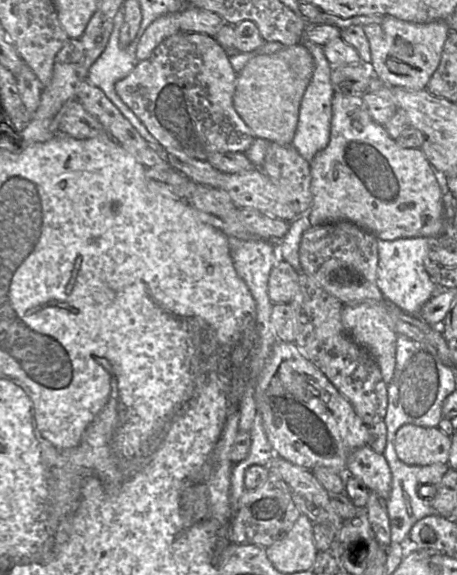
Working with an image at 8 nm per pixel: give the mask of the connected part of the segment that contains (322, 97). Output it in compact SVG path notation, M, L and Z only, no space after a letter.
M305 38L301 43L311 53L314 61L312 78L304 92L299 108L299 118L291 145L309 163L314 156L323 150L330 139L330 124L332 119L332 99L334 90L331 85L332 66L326 59L322 46Z

